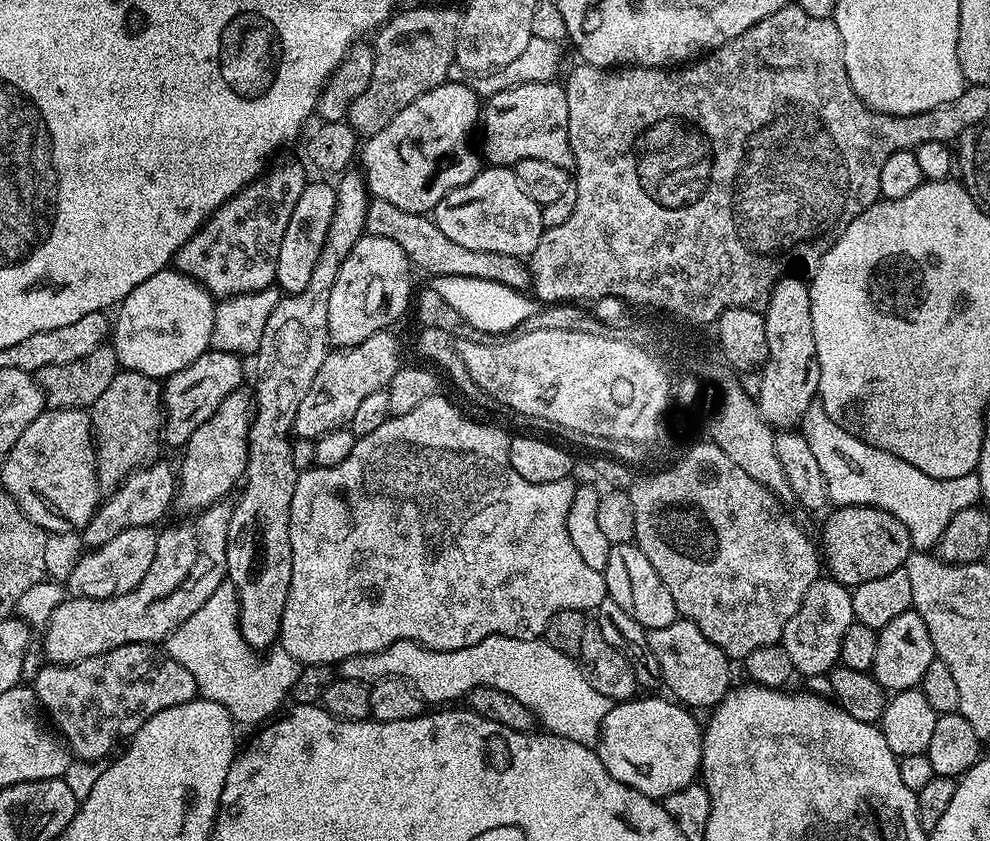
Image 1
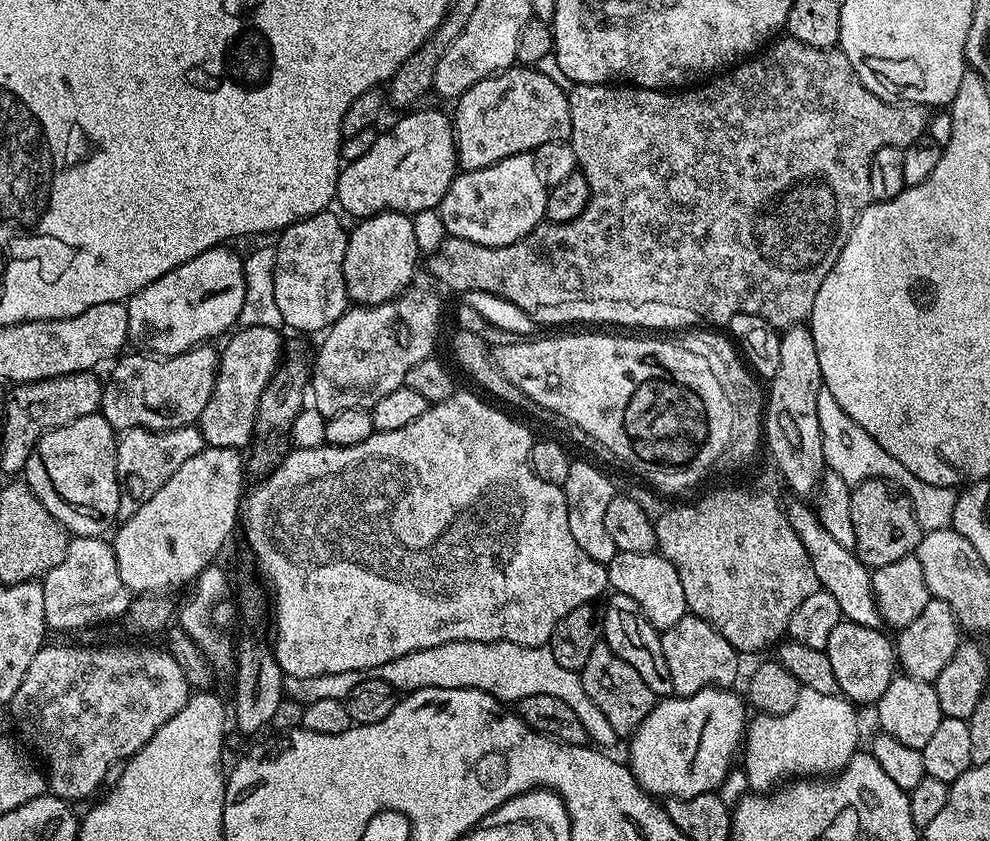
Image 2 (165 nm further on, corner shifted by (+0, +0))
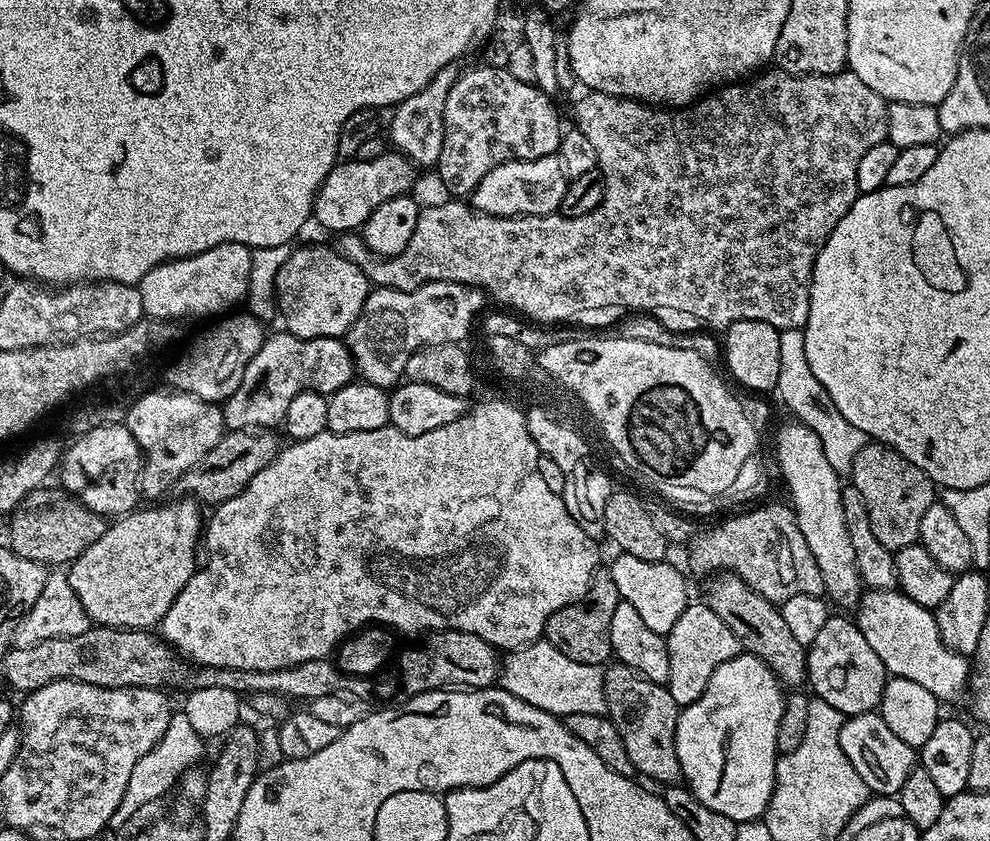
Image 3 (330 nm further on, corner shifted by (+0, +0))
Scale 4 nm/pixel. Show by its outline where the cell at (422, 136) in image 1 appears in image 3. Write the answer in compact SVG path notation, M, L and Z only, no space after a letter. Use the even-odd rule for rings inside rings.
M386 150L378 158L370 158L370 162L362 162L355 158L345 159L337 163L335 168L322 182L312 207L315 223L320 223L328 232L343 234L363 229L370 214L382 202L390 198L409 195L413 191L412 183L416 180L417 169L412 161L395 150Z

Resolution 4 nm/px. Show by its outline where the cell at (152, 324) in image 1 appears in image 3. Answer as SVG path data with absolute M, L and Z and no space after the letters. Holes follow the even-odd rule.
M223 244L214 246L197 256L187 256L181 260L167 260L165 264L154 266L154 270L150 270L150 274L146 274L146 278L142 278L138 285L142 294L145 317L156 322L173 322L172 320L188 320L191 316L216 318L221 314L231 313L239 305L236 303L239 300L241 303L247 297L251 257L252 249L245 244Z

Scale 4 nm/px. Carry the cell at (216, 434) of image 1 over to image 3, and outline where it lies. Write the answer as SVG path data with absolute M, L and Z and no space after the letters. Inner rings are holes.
M175 499L144 506L148 508L140 506L113 519L106 534L72 561L67 569L68 581L93 625L155 629L178 598L182 586L196 573L202 508L195 499Z

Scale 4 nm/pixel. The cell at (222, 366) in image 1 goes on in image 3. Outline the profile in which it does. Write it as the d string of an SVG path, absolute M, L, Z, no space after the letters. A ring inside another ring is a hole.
M287 330L265 335L262 346L242 382L228 400L223 401L224 427L233 432L245 430L272 430L283 425L290 398L300 392L321 392L323 396L342 390L342 386L353 383L354 365L347 343L334 336L322 338L298 338Z

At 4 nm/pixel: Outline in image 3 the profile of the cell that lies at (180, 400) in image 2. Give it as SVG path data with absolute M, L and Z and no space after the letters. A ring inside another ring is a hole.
M247 310L233 311L209 324L212 325L205 332L198 333L189 342L188 349L169 366L167 387L189 392L211 404L220 404L238 390L246 366L250 366L250 358L254 358L262 346L266 329L262 321Z

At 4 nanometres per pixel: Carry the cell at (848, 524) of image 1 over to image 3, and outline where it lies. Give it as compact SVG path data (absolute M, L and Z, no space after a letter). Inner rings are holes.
M868 442L862 450L858 450L858 458L854 458L850 479L852 479L850 480L851 487L857 488L862 494L862 502L866 502L870 530L874 530L874 538L878 538L882 546L886 546L894 554L919 541L922 518L926 515L926 510L930 510L930 506L937 499L938 488L925 472L918 470L918 466L914 466L914 462L902 458L902 454L898 454L884 444Z

